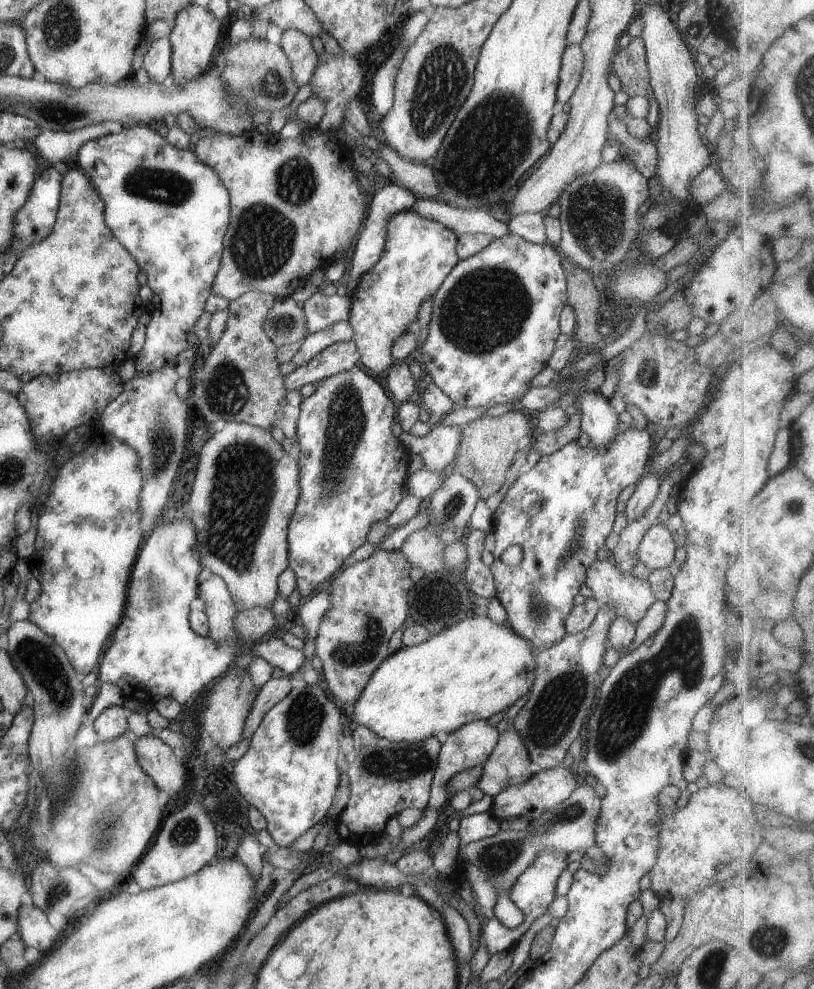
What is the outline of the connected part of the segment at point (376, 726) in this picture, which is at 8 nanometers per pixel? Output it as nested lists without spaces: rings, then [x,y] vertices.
[[[482,612],[468,614],[466,618],[457,622],[454,626],[442,630],[440,634],[431,635],[428,640],[416,646],[400,647],[396,652],[391,653],[374,671],[365,689],[360,693],[360,698],[355,702],[354,723],[367,726],[368,730],[374,736],[382,737],[392,742],[423,743],[432,737],[436,737],[438,732],[447,732],[450,734],[467,725],[469,722],[487,722],[491,716],[512,706],[518,698],[524,696],[532,688],[536,676],[537,652],[538,650],[534,648],[533,644],[524,637],[521,637],[510,625],[494,622],[487,614]]]

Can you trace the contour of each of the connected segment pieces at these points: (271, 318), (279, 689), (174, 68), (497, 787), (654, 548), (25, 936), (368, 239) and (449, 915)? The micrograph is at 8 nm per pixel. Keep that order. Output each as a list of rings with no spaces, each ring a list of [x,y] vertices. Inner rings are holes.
[[[291,296],[276,301],[269,308],[263,327],[277,347],[301,343],[310,334],[304,309]]]
[[[274,675],[262,688],[257,692],[252,708],[248,713],[243,726],[243,738],[250,738],[264,718],[264,715],[280,699],[283,699],[292,690],[290,686],[290,676]]]
[[[192,4],[183,8],[173,20],[171,33],[171,72],[174,82],[182,85],[203,75],[212,62],[214,48],[220,38],[221,23],[214,19],[212,13],[206,7]]]
[[[508,720],[506,732],[499,736],[494,750],[483,764],[483,773],[476,787],[483,794],[495,797],[509,786],[526,782],[532,776],[531,761],[522,737]]]
[[[666,524],[652,525],[640,541],[637,555],[651,571],[666,569],[672,564],[676,554],[677,544],[671,530]]]
[[[22,905],[18,909],[18,932],[26,947],[34,947],[45,954],[52,950],[60,932],[48,921],[45,912],[35,905]]]
[[[396,182],[387,183],[386,186],[380,189],[370,201],[370,210],[368,210],[368,217],[360,234],[356,236],[356,246],[354,246],[354,254],[350,261],[350,268],[348,268],[348,276],[352,280],[358,281],[361,274],[367,271],[371,266],[374,266],[380,260],[381,254],[384,250],[386,242],[386,228],[389,218],[393,214],[403,211],[404,209],[411,209],[418,197],[412,194],[410,190],[404,188]]]
[[[448,902],[439,905],[439,910],[442,921],[446,925],[449,939],[455,948],[455,954],[458,956],[458,964],[472,960],[474,956],[472,934],[470,934],[470,928],[468,923],[466,923],[466,919]]]

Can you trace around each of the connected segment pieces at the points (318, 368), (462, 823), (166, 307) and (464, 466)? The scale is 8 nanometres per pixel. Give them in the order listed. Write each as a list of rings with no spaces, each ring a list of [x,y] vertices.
[[[353,340],[331,344],[304,366],[296,367],[293,372],[283,376],[285,389],[290,392],[297,391],[304,384],[314,385],[315,382],[350,370],[358,359],[359,352]]]
[[[491,812],[475,813],[459,819],[457,833],[461,845],[490,838],[501,831],[500,821]]]
[[[131,124],[130,127],[120,127],[119,131],[98,137],[94,140],[86,141],[77,152],[78,168],[88,176],[91,184],[97,190],[102,202],[104,203],[104,220],[106,226],[112,231],[113,237],[118,239],[118,242],[124,246],[126,250],[137,260],[139,267],[146,272],[147,285],[152,289],[154,298],[160,298],[158,306],[150,307],[149,315],[150,322],[145,327],[145,343],[143,349],[133,356],[135,362],[136,376],[144,377],[150,374],[153,370],[158,370],[163,366],[172,364],[176,356],[190,346],[198,345],[198,337],[194,333],[194,323],[202,316],[204,312],[204,304],[208,300],[208,296],[212,294],[211,288],[218,270],[220,270],[221,256],[224,250],[224,235],[228,230],[228,222],[230,222],[230,199],[228,191],[224,183],[219,179],[215,170],[212,170],[208,165],[200,162],[196,153],[192,149],[182,150],[172,146],[164,137],[159,136],[156,131],[142,125]]]
[[[513,410],[499,417],[484,415],[461,431],[461,441],[451,471],[458,472],[476,485],[479,498],[487,499],[498,492],[505,480],[505,472],[515,462],[514,455],[520,450],[520,438],[531,436],[533,424],[521,410]]]

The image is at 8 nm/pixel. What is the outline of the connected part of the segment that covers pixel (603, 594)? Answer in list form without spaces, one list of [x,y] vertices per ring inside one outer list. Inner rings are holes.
[[[594,559],[588,567],[585,585],[593,593],[592,598],[601,605],[612,605],[615,608],[617,617],[624,617],[636,624],[656,600],[653,590],[648,581],[636,578],[630,573],[620,572],[616,566],[608,560],[599,561]]]

